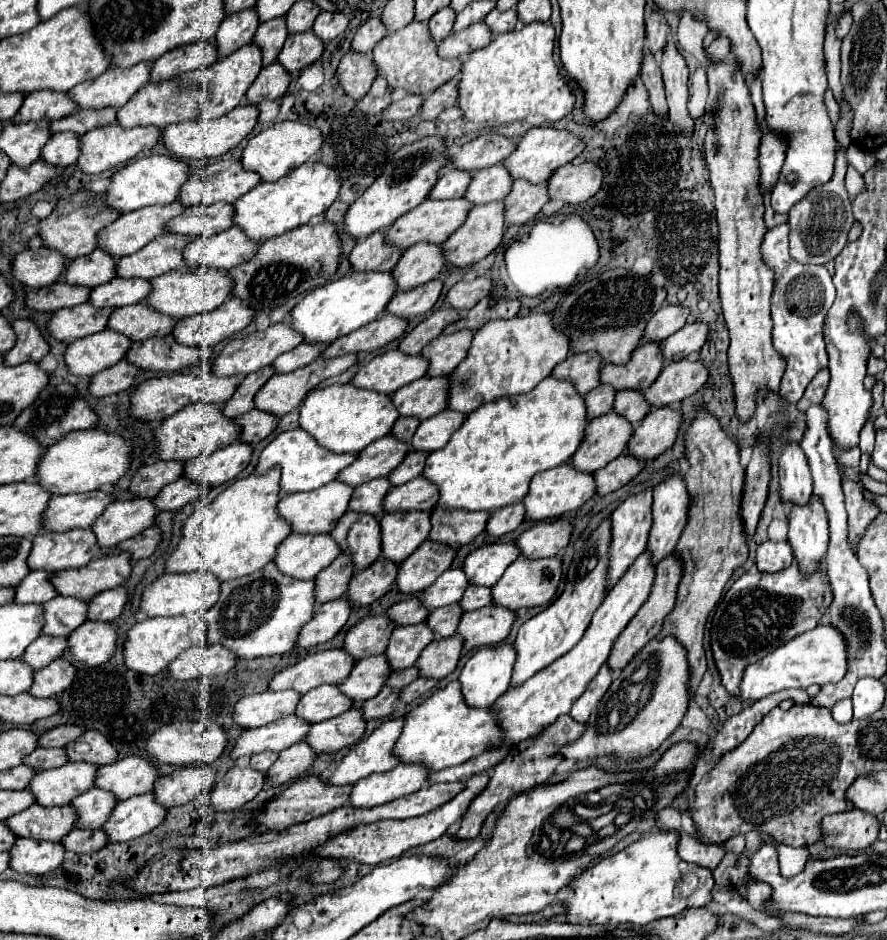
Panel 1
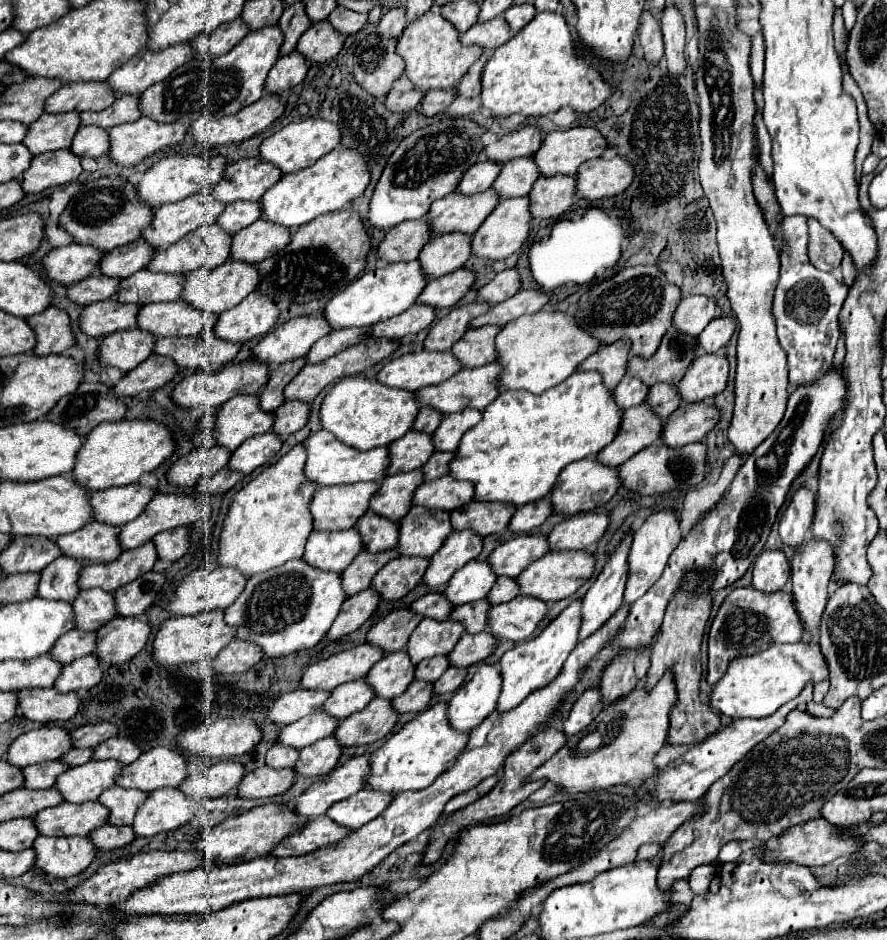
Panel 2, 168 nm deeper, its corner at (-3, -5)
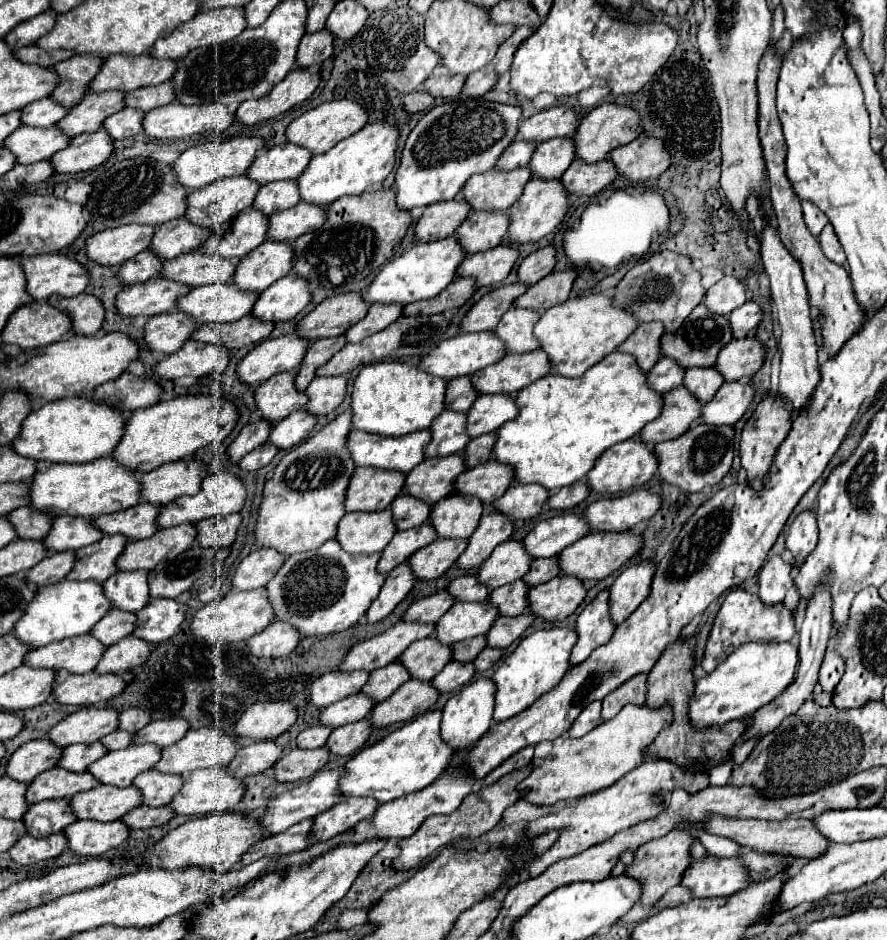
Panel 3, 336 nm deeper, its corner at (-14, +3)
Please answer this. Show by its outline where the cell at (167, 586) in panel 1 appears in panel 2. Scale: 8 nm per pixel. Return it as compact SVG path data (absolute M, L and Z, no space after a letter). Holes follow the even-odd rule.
M198 568L186 575L182 579L182 583L176 587L166 611L170 615L196 615L200 611L212 611L212 609L226 609L236 601L236 595L240 595L240 591L244 589L244 575L240 575L240 571L232 571L232 569L214 569L208 571L205 568Z

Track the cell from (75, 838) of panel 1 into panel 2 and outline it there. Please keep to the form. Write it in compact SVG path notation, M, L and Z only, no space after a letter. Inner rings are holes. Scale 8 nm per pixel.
M102 825L98 829L94 829L88 839L92 841L92 845L96 849L104 849L104 851L110 851L110 849L118 849L118 847L124 847L126 843L130 843L134 839L134 831L132 827L112 827L112 825Z

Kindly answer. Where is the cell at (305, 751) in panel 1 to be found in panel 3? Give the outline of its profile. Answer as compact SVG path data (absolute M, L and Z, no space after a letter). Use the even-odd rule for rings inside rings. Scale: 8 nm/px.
M361 719L357 723L349 723L343 727L337 727L331 737L327 739L327 749L333 755L353 755L369 741L373 731L373 723L369 719Z

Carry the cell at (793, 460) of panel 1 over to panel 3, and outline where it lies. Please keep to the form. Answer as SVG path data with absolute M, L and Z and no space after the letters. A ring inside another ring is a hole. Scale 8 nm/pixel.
M803 511L795 517L795 521L789 527L787 533L787 549L793 555L793 567L799 567L805 563L807 555L817 545L817 527L815 527L815 513Z

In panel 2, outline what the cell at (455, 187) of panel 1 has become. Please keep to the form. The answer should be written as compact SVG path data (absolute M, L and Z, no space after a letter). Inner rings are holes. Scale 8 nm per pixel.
M478 161L470 169L464 171L454 193L460 193L460 195L482 193L482 191L490 189L490 185L492 185L492 181L496 179L498 173L500 173L500 165L488 163L488 161Z

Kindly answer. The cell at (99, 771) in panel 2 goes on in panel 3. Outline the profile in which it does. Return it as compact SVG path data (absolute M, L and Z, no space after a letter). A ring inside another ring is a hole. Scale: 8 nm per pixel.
M131 745L121 751L109 751L87 771L95 775L101 783L129 787L139 773L153 769L159 759L161 747L157 745Z

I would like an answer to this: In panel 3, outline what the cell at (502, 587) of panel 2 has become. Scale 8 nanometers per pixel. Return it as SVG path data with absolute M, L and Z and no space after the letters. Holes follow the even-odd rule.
M547 557L547 559L535 559L531 565L531 571L523 579L527 579L527 583L535 587L539 583L555 579L559 573L561 573L559 557Z

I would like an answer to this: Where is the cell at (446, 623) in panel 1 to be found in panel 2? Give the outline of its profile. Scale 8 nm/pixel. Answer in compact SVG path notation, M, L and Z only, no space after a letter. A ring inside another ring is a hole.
M480 599L480 601L472 601L472 603L466 603L466 605L458 605L452 609L450 613L450 619L456 621L456 623L462 623L466 633L474 635L474 633L480 633L480 631L486 631L486 611L488 611L490 603Z

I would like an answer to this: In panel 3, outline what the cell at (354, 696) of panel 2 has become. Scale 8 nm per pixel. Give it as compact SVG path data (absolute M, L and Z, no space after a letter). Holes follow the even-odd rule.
M393 661L387 667L375 669L371 673L371 679L367 681L367 687L363 687L363 693L371 695L377 703L381 703L409 679L411 673L405 669L405 665L401 661Z

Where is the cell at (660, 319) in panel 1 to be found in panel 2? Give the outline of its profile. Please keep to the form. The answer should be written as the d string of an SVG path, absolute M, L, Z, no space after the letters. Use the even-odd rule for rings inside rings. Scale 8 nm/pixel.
M702 295L684 297L674 311L672 327L684 335L696 337L716 315L718 315L718 307L714 299Z

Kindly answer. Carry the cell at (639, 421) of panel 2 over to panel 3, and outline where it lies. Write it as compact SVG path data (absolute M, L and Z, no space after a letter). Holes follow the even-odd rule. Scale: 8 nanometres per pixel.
M683 385L675 391L667 391L663 415L643 427L639 437L651 447L655 447L655 443L681 437L701 421L701 407L703 405L697 401L697 397Z

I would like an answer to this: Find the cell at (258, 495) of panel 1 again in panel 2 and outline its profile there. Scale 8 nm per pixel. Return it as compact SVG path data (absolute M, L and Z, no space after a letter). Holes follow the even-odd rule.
M294 447L234 495L220 531L216 557L218 567L232 567L244 577L252 577L256 573L280 567L282 563L304 553L304 543L312 533L308 503L316 487L306 483L302 469L304 449Z

